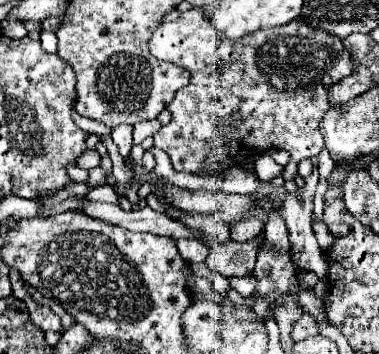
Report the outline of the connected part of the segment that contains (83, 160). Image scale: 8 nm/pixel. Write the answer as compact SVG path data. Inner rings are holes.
M86 149L86 151L76 159L76 165L88 171L88 169L100 165L100 153L98 153L98 151L92 151L92 149Z

